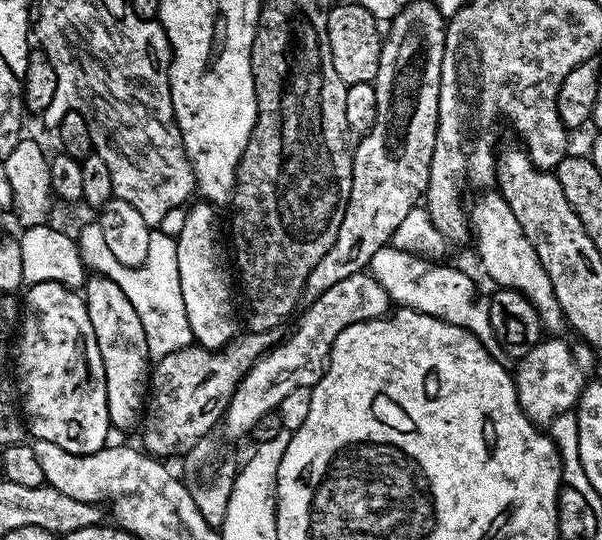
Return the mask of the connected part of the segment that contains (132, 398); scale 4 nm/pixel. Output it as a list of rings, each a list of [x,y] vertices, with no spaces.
[[[89,275],[82,294],[100,349],[106,374],[106,399],[111,427],[130,430],[141,421],[149,389],[150,357],[140,316],[118,284],[102,275]]]

